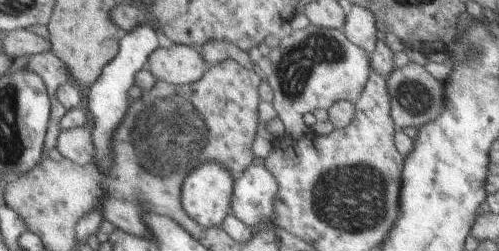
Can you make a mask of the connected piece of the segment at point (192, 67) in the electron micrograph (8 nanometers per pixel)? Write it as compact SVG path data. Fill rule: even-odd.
M164 43L148 57L148 70L156 82L190 85L204 76L204 59L189 45Z

